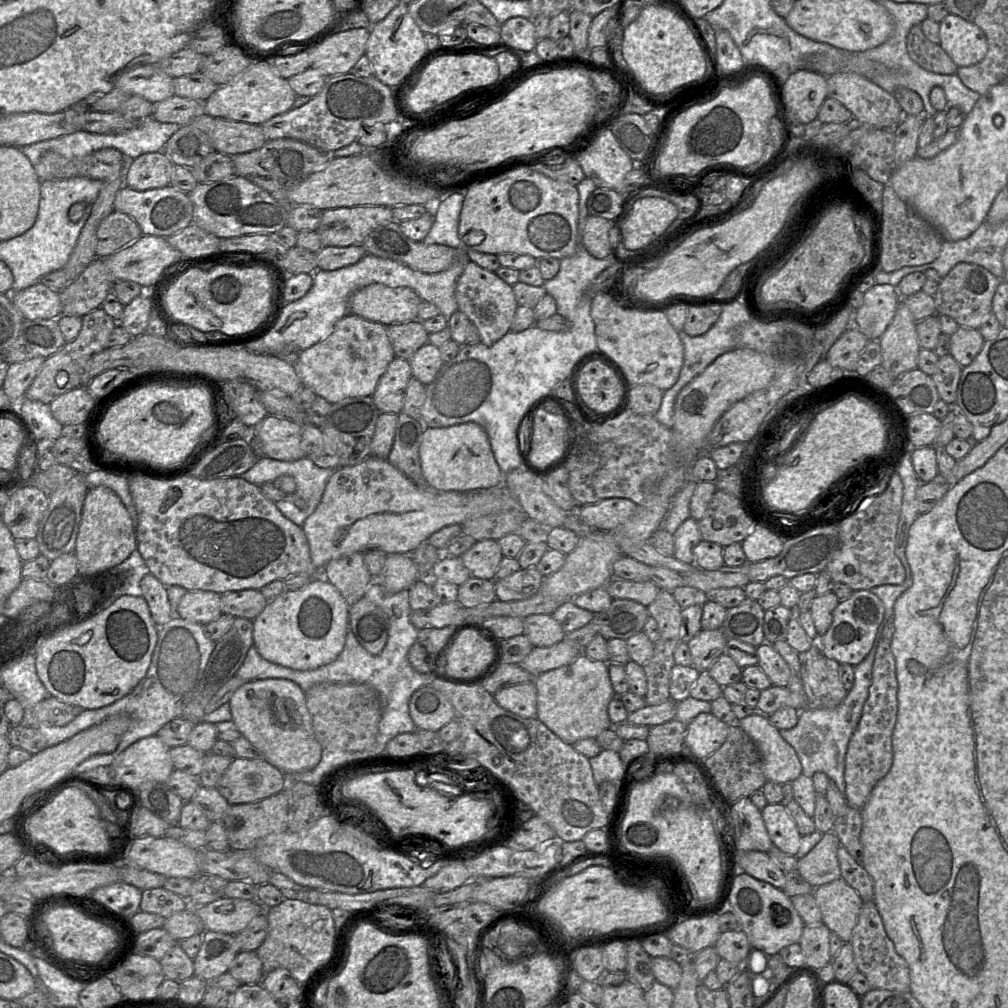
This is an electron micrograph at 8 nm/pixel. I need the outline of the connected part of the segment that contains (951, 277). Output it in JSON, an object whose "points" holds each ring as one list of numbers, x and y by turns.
{"points":[[958,263,938,284,934,295,936,314,947,315,960,327,978,329,992,312,992,301,1000,283,987,269,972,263]]}

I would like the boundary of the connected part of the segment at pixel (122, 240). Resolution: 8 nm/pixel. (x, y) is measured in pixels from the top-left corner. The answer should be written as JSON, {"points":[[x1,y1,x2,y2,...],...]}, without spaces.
{"points":[[114,210,100,222,96,235,96,257,105,258,133,243,143,233,131,216]]}

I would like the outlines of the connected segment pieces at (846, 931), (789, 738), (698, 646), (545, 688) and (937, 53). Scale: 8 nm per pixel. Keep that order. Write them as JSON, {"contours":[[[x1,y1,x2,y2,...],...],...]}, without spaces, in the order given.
{"contours":[[[842,877,816,887,813,894,822,914,822,922,831,933,836,933,843,943,849,943,864,903,860,895]],[[878,635,876,638,867,657,854,666,854,686,838,706,800,710,798,722,793,728,779,730,783,739,795,749,802,765,802,774,812,778,816,772,825,773,844,796,845,756,851,736,861,719,863,706,872,684,874,659,882,635]],[[722,629,700,630,689,642,692,666,707,671,713,662,725,652,727,638]],[[584,653,580,654,573,662,561,666,556,669,551,669,549,671,543,672,538,676,535,676,534,684,537,690,537,718,544,723,553,733,555,733,560,739,564,742,572,745,576,741,584,738,596,738,602,731,612,727,612,723,608,716,608,704,611,699,615,696,615,692,613,690,610,676,609,676,609,663,593,660,587,657]],[[920,24,913,26,908,34,907,51,914,62,929,72,949,75,958,70,940,44,932,43,925,37]]]}

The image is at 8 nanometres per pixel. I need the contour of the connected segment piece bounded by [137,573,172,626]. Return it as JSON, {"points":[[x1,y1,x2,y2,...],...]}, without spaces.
{"points":[[145,574,138,584,137,592,146,600,151,617,157,626,164,625,172,618,166,586,154,575]]}

